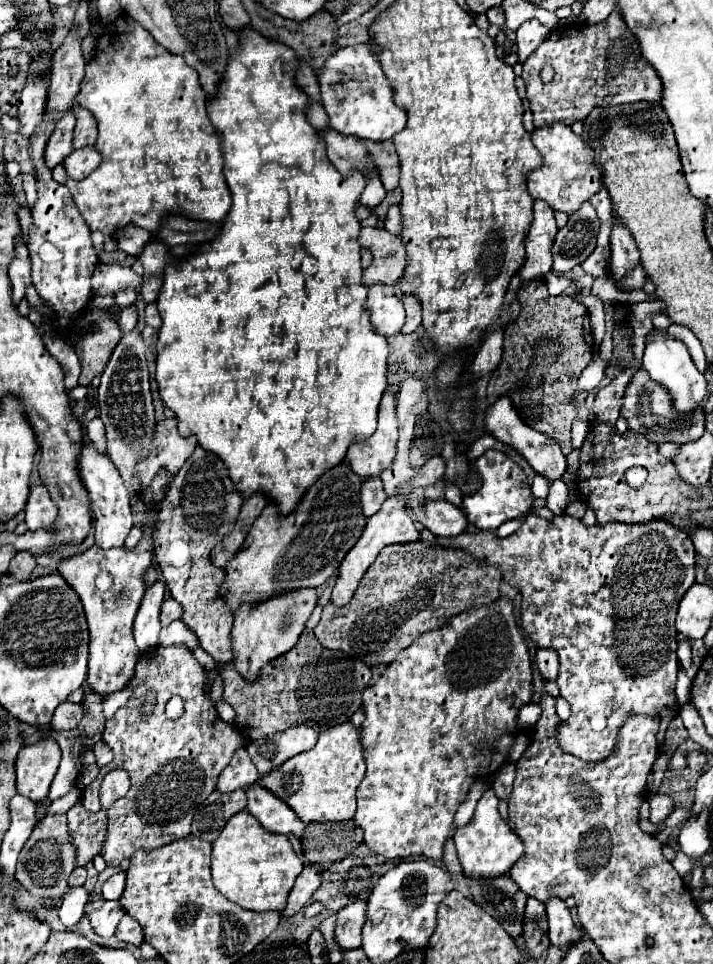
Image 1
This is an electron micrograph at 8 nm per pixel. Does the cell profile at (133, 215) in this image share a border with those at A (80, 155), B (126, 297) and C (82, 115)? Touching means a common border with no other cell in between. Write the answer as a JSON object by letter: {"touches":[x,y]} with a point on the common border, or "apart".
{"A":{"touches":[93,170]},"B":"apart","C":{"touches":[94,120]}}

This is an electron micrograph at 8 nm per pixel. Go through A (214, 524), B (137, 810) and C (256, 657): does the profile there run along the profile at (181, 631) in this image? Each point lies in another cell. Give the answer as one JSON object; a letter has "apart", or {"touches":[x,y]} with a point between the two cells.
{"A":{"touches":[198,639]},"B":{"touches":[177,645]},"C":"apart"}

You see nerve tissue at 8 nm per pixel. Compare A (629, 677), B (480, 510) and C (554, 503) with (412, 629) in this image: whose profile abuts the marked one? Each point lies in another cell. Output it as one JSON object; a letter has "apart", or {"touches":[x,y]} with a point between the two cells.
{"A":{"touches":[472,556]},"B":"apart","C":"apart"}

